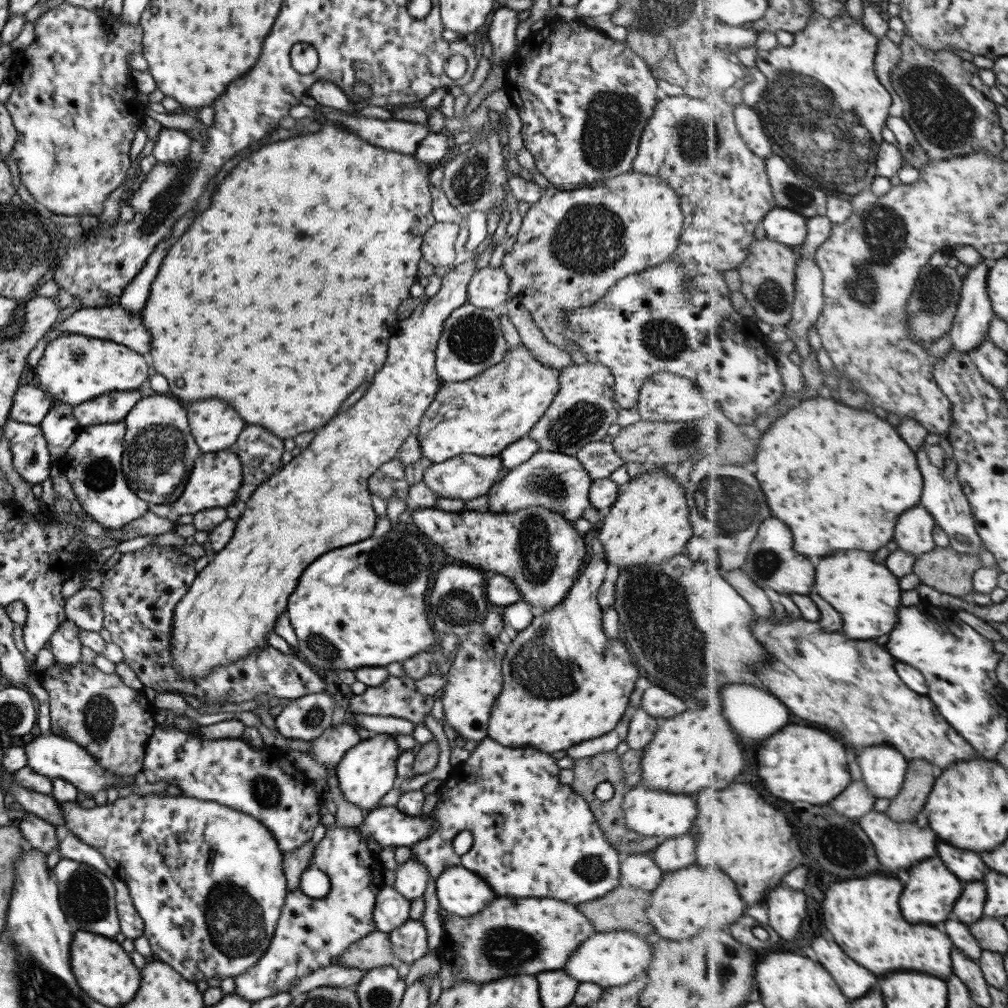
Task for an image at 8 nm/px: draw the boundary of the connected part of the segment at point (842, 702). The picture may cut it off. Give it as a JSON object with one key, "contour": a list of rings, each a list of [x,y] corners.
{"contour":[[[790,614],[779,621],[775,617],[758,617],[753,624],[753,631],[771,654],[771,661],[764,663],[763,670],[757,675],[765,687],[770,686],[769,690],[779,696],[798,716],[840,732],[848,742],[856,746],[892,744],[910,762],[928,758],[942,768],[950,768],[952,764],[970,762],[980,756],[979,750],[944,718],[943,712],[936,710],[935,700],[908,688],[908,684],[896,670],[896,658],[886,646],[868,640],[852,640],[844,630],[826,632],[821,622],[804,617],[795,619]]]}

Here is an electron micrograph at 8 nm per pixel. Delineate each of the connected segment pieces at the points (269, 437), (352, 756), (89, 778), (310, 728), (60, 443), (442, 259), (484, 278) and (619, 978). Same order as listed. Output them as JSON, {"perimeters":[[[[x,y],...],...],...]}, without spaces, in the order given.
{"perimeters":[[[[248,426],[240,434],[236,446],[238,446],[236,454],[244,466],[244,472],[248,472],[246,474],[248,478],[244,478],[242,486],[252,484],[256,488],[260,482],[268,480],[272,472],[278,470],[278,466],[282,466],[280,458],[284,454],[284,444],[280,438],[276,438],[262,426]]],[[[389,733],[373,734],[348,750],[335,767],[342,796],[360,810],[374,810],[379,800],[394,787],[397,777],[396,760],[401,750],[397,740]]],[[[54,734],[40,735],[37,738],[32,738],[29,743],[22,745],[22,748],[24,754],[26,754],[26,766],[32,768],[33,772],[46,776],[51,780],[62,778],[90,797],[94,797],[101,790],[118,789],[118,783],[125,778],[104,770],[104,768],[100,767],[100,764],[96,764],[96,760],[80,744],[61,736]]],[[[328,692],[306,695],[284,703],[274,722],[286,738],[314,740],[331,724],[336,704]]],[[[57,402],[39,424],[52,459],[68,454],[70,445],[76,440],[82,426],[72,416],[72,406]]],[[[435,222],[424,234],[421,244],[424,260],[434,267],[452,265],[456,256],[454,244],[460,229],[456,222]]],[[[486,267],[472,276],[467,287],[467,300],[472,307],[503,309],[507,303],[511,283],[502,268]]],[[[600,932],[588,938],[584,946],[580,944],[580,948],[570,956],[564,970],[578,982],[593,982],[602,988],[620,987],[632,982],[640,972],[644,973],[651,960],[652,948],[644,938],[632,932]]]]}

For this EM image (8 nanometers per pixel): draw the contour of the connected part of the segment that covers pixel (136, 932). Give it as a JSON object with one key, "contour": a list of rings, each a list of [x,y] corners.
{"contour":[[[114,876],[113,884],[115,887],[115,905],[121,932],[125,938],[131,938],[134,941],[143,935],[144,923],[142,917],[133,905],[133,900],[129,895],[128,885],[116,876]]]}

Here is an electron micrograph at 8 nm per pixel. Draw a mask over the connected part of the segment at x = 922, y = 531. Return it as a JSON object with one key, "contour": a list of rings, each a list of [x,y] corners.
{"contour":[[[916,505],[904,514],[898,528],[900,550],[906,550],[920,558],[923,554],[931,553],[937,548],[935,530],[938,526],[936,517],[924,505]]]}

